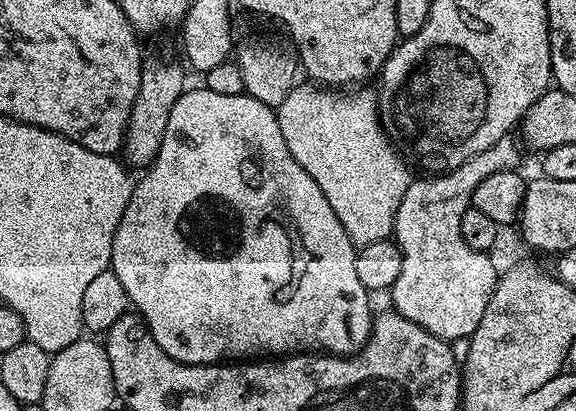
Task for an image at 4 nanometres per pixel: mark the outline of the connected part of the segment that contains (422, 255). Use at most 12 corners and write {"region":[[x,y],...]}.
{"region":[[495,140],[459,168],[410,181],[393,238],[392,309],[468,340],[499,270],[463,241],[487,176],[520,167]]}

